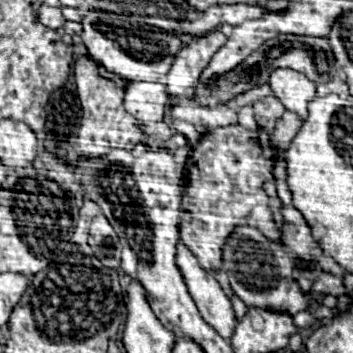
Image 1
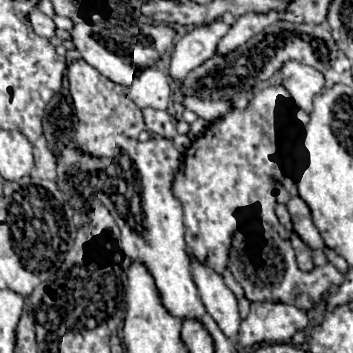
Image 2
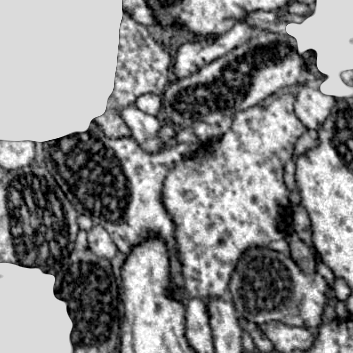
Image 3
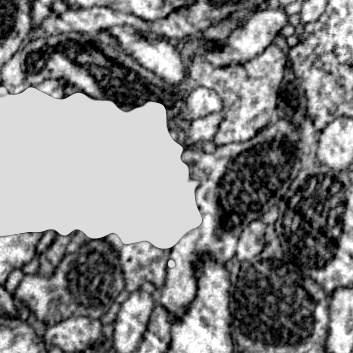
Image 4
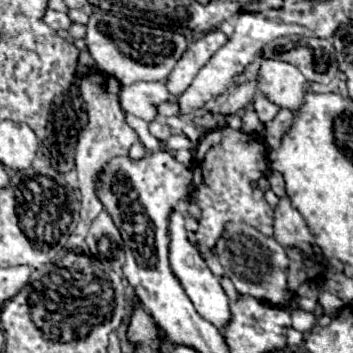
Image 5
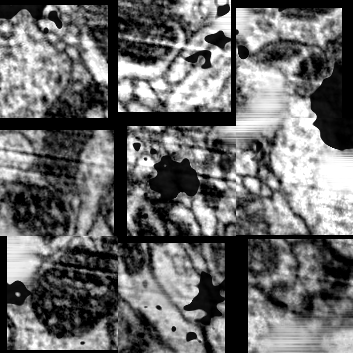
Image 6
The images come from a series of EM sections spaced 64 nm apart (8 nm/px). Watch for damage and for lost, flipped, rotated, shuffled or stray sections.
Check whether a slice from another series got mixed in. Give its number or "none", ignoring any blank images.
none

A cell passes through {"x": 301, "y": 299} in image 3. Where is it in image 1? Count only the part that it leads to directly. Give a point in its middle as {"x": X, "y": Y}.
{"x": 262, "y": 276}

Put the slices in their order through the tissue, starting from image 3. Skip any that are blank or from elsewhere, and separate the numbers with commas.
3, 4, 2, 1, 5, 6

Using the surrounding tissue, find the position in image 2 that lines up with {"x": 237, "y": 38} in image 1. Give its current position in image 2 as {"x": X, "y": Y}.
{"x": 239, "y": 27}

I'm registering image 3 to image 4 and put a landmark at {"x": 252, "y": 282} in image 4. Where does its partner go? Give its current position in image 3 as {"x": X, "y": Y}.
{"x": 100, "y": 282}

